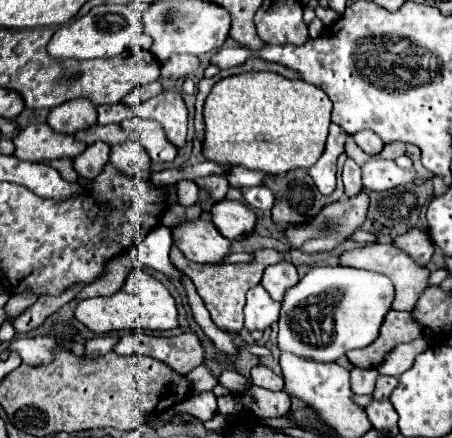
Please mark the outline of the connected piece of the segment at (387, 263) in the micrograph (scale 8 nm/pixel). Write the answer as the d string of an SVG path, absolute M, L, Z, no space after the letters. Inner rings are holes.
M371 244L371 246L347 250L339 256L339 264L363 268L363 270L373 270L373 272L379 272L379 274L387 276L395 286L395 300L393 300L393 306L391 306L393 310L413 310L421 292L427 288L429 270L417 266L403 250L395 248L393 244Z

